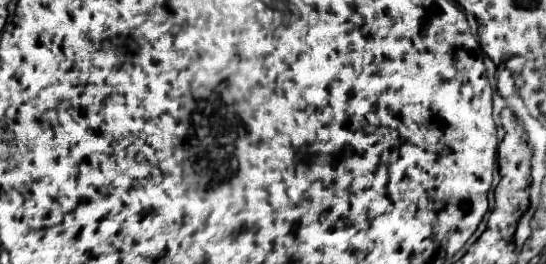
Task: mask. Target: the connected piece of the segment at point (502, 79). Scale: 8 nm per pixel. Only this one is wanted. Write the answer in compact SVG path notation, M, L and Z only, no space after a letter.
M507 68L496 72L497 92L500 95L510 96L515 92L515 79Z

